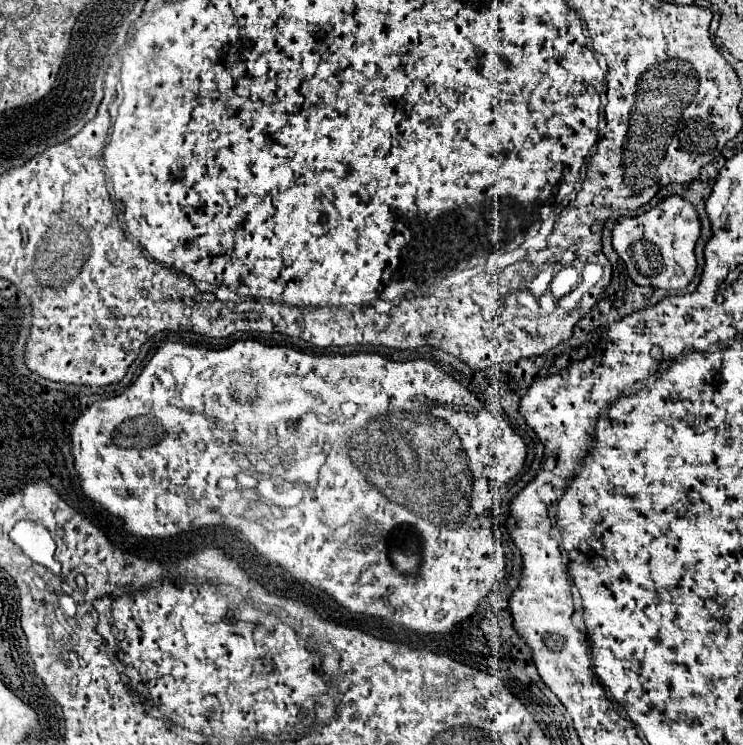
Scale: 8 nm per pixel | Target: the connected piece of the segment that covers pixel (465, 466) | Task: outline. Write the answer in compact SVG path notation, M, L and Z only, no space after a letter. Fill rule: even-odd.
M239 340L225 350L207 350L183 342L161 344L155 356L143 368L141 376L135 380L135 384L131 384L117 398L99 400L91 408L87 408L85 414L81 414L73 424L71 436L75 468L79 472L85 496L101 504L111 514L123 518L127 532L143 538L169 538L201 526L223 524L235 528L269 562L285 568L295 580L309 582L325 590L349 612L379 616L423 634L446 633L453 628L453 624L467 620L477 610L479 602L501 580L505 556L493 540L493 534L481 534L485 528L457 528L461 526L463 516L467 516L473 482L479 478L487 478L489 482L509 482L521 472L527 456L527 446L523 438L515 432L506 418L485 412L481 402L465 386L461 386L457 380L453 380L441 368L425 359L398 362L367 352L353 356L313 356L285 346L265 346L257 340ZM201 442L205 442L205 452L203 448L199 448ZM325 442L331 444L329 450L325 450Z

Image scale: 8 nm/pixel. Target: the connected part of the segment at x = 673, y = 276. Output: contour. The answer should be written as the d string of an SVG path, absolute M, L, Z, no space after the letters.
M673 194L663 198L651 210L637 216L621 216L613 226L613 248L623 258L629 276L639 286L659 286L665 290L681 290L695 276L695 244L701 236L701 220L697 210Z

